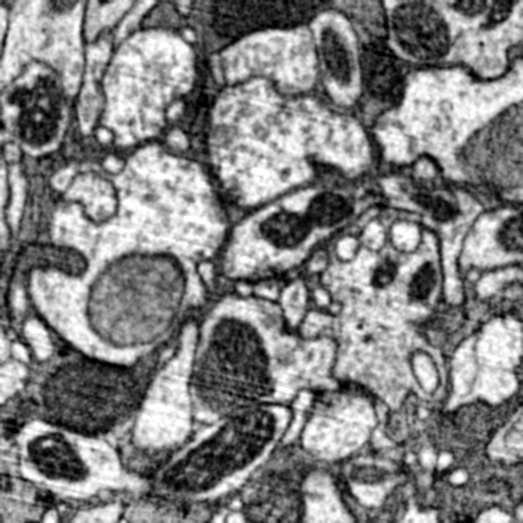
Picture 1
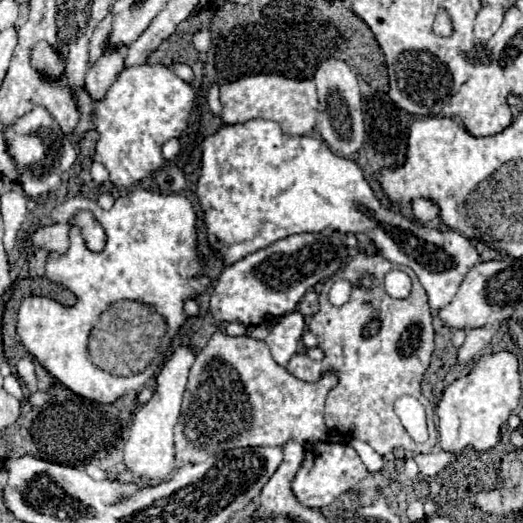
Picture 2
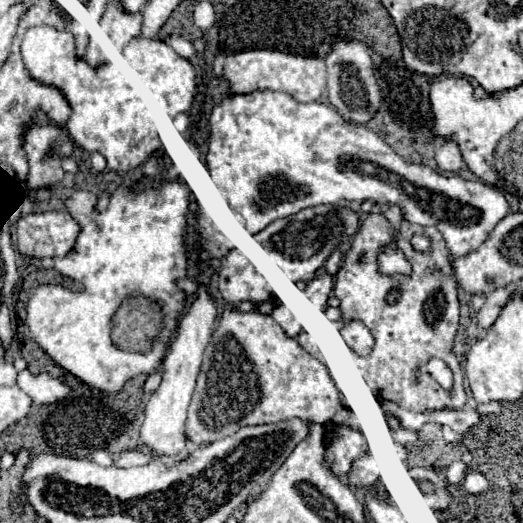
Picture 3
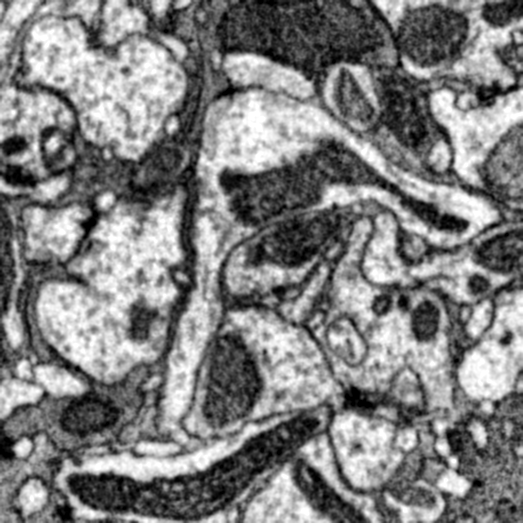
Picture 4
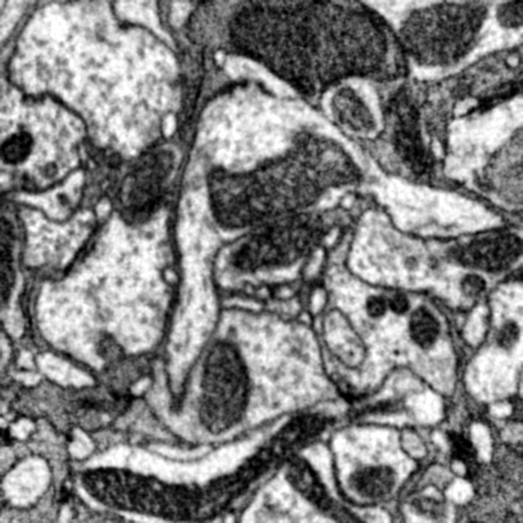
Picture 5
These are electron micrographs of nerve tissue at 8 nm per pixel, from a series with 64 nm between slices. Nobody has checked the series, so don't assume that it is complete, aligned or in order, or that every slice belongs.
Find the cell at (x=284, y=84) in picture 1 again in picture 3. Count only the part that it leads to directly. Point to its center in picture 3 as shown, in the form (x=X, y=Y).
(x=304, y=78)

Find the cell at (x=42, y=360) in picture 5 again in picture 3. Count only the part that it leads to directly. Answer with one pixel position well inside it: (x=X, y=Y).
(x=44, y=390)

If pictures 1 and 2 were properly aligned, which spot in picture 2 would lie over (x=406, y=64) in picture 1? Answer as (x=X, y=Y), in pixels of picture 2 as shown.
(x=406, y=113)

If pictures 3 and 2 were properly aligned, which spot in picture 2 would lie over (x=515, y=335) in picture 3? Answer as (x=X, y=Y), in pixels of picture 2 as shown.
(x=489, y=379)

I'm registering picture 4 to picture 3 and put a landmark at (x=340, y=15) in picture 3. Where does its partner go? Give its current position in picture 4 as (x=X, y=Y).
(x=335, y=18)

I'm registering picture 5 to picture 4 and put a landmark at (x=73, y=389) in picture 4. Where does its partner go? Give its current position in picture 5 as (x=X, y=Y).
(x=71, y=379)

